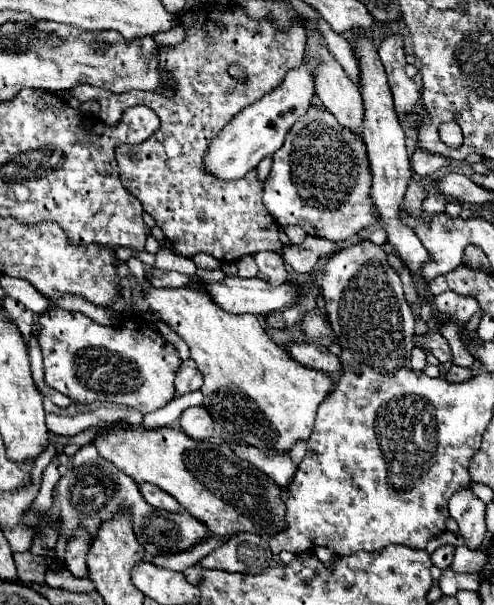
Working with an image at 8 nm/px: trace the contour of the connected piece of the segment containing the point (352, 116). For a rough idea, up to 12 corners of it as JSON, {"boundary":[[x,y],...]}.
{"boundary":[[312,24],[306,58],[322,60],[316,94],[340,126],[364,130],[360,90],[326,50]]}

